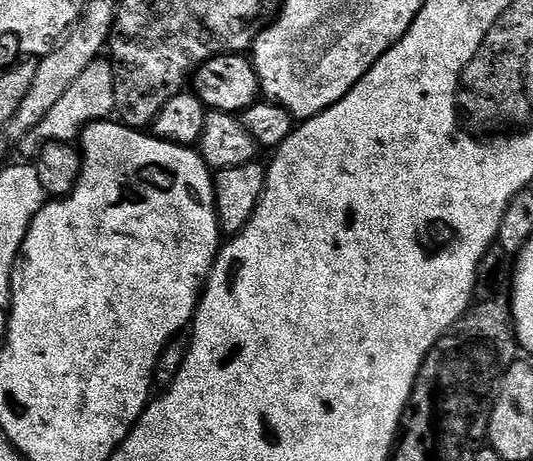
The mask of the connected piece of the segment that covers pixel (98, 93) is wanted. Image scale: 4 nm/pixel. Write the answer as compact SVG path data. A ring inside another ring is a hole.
M98 60L90 64L87 72L63 92L63 100L43 116L43 120L27 136L19 140L19 146L25 154L36 155L37 151L46 142L68 142L70 144L78 141L79 135L90 122L99 122L108 119L116 111L117 101L115 100L115 88L113 87L113 63L109 60Z

